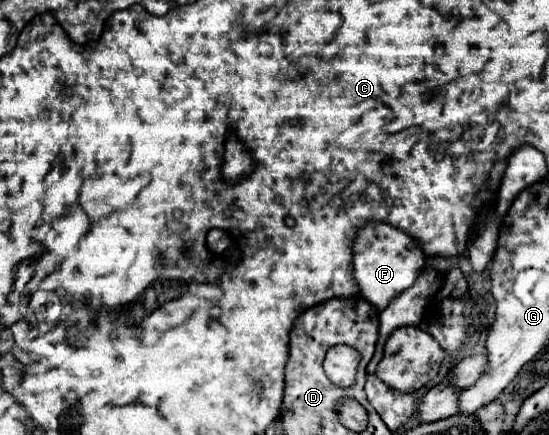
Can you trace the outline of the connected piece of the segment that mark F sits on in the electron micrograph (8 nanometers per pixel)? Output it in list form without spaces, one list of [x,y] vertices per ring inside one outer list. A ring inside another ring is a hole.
[[[367,221],[355,235],[353,243],[353,279],[359,285],[359,295],[383,311],[391,299],[409,289],[425,267],[425,257],[419,245],[401,229],[387,223]]]

